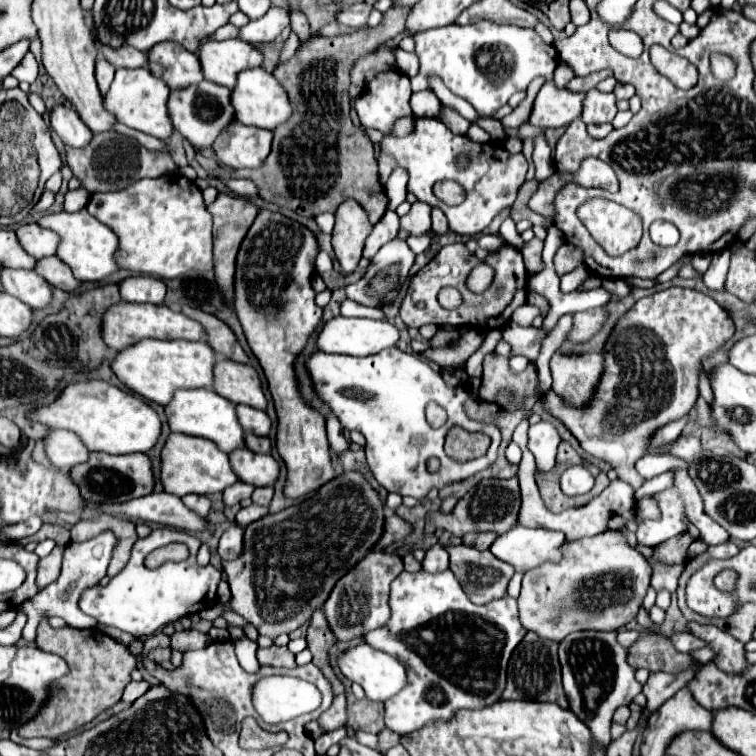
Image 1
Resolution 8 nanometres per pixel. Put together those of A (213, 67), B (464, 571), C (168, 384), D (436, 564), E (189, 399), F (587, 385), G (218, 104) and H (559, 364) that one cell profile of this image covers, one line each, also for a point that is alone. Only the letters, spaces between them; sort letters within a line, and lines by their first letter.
A
B
C
D
E
F H
G

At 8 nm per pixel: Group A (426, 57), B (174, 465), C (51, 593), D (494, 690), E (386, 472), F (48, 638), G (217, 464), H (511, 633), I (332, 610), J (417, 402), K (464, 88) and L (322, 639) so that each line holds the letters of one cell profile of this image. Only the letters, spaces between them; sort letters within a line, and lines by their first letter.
A K
B G
C
D H
E J
F
I
L

